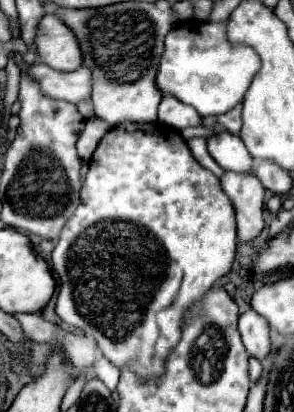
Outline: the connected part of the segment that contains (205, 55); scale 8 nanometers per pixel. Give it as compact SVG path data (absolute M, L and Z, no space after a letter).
M186 21L174 27L166 35L164 53L156 73L156 87L160 93L172 95L178 101L192 105L200 117L222 115L230 111L236 103L242 101L252 75L260 69L260 57L250 47L234 47L224 35L226 23L208 23L206 21Z

